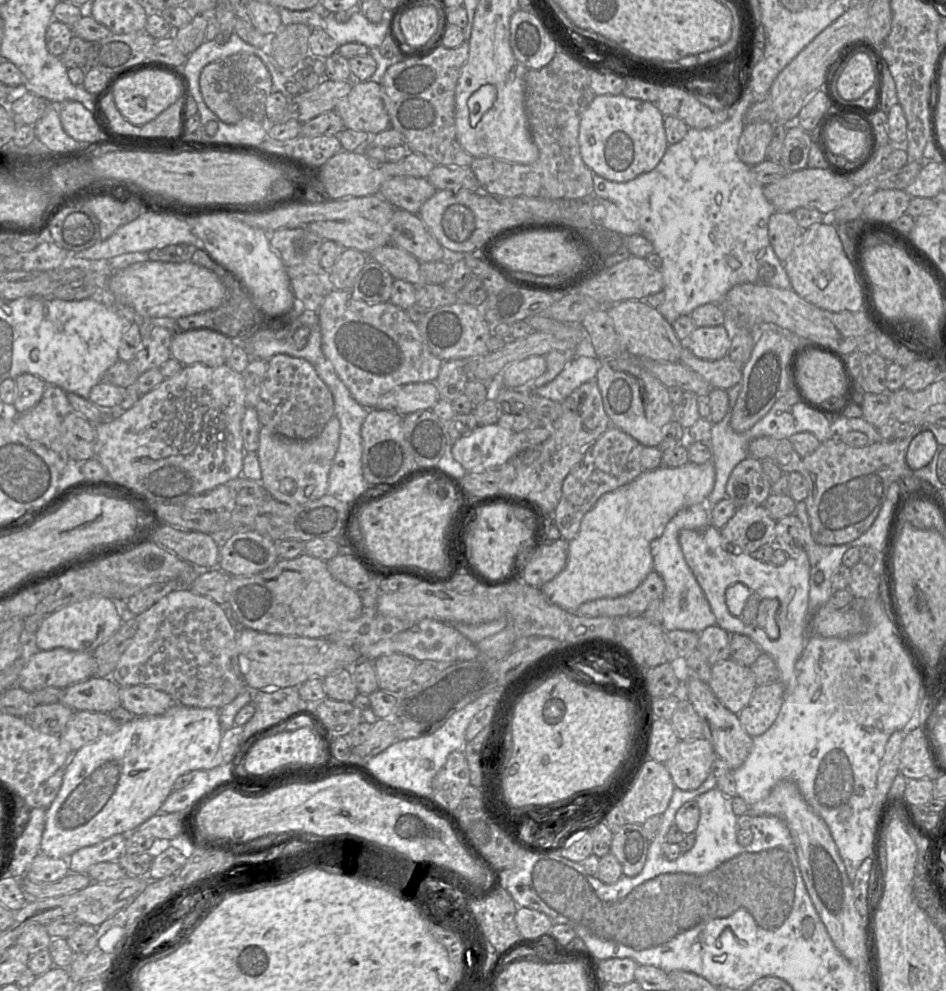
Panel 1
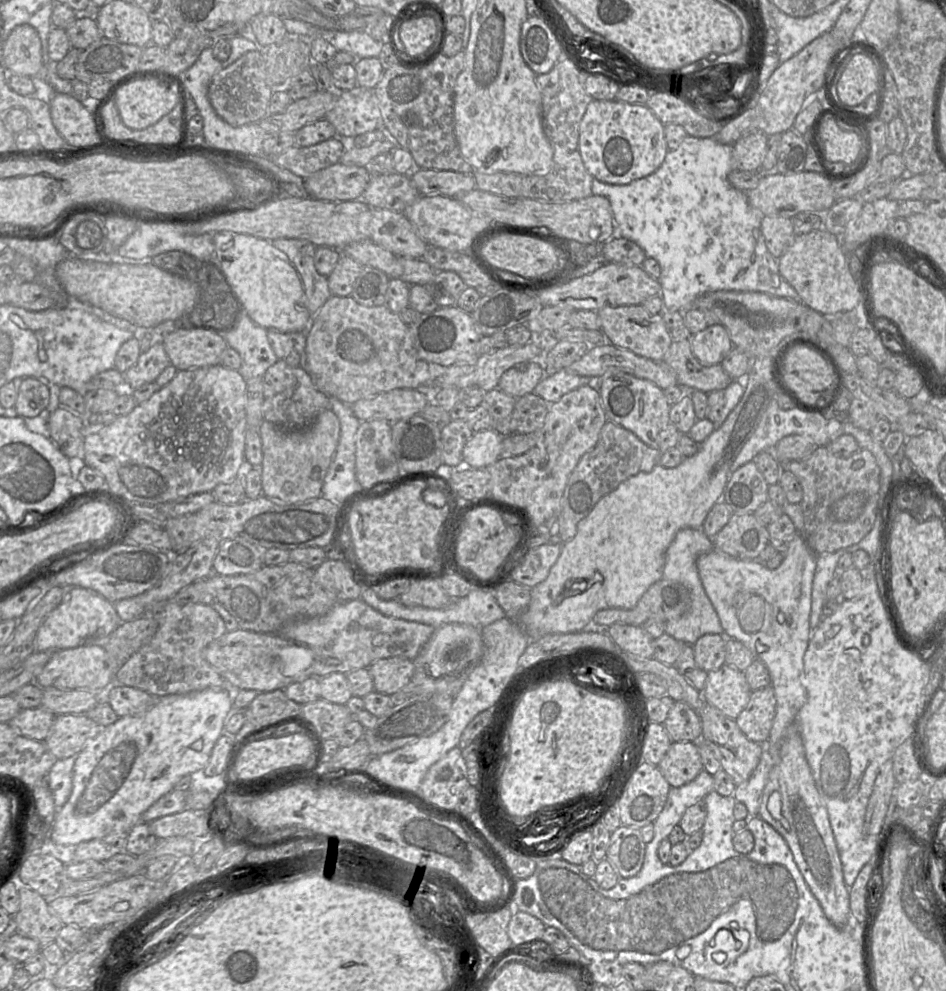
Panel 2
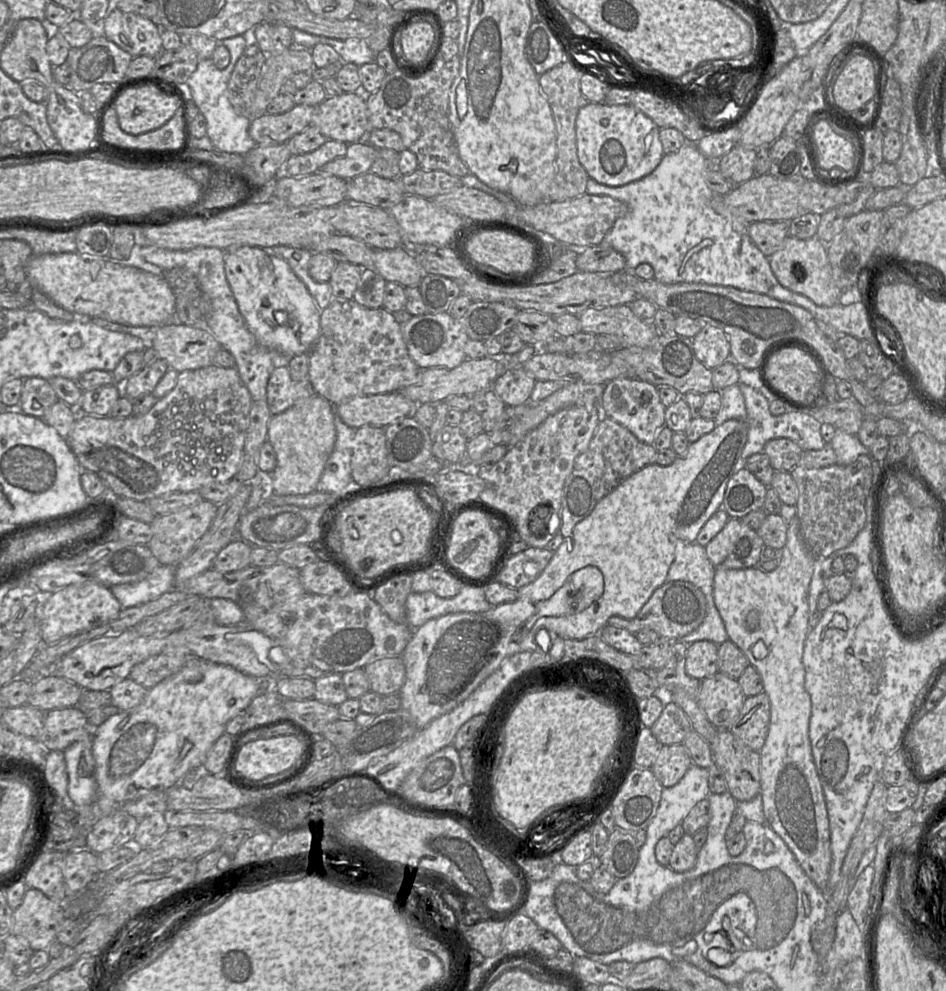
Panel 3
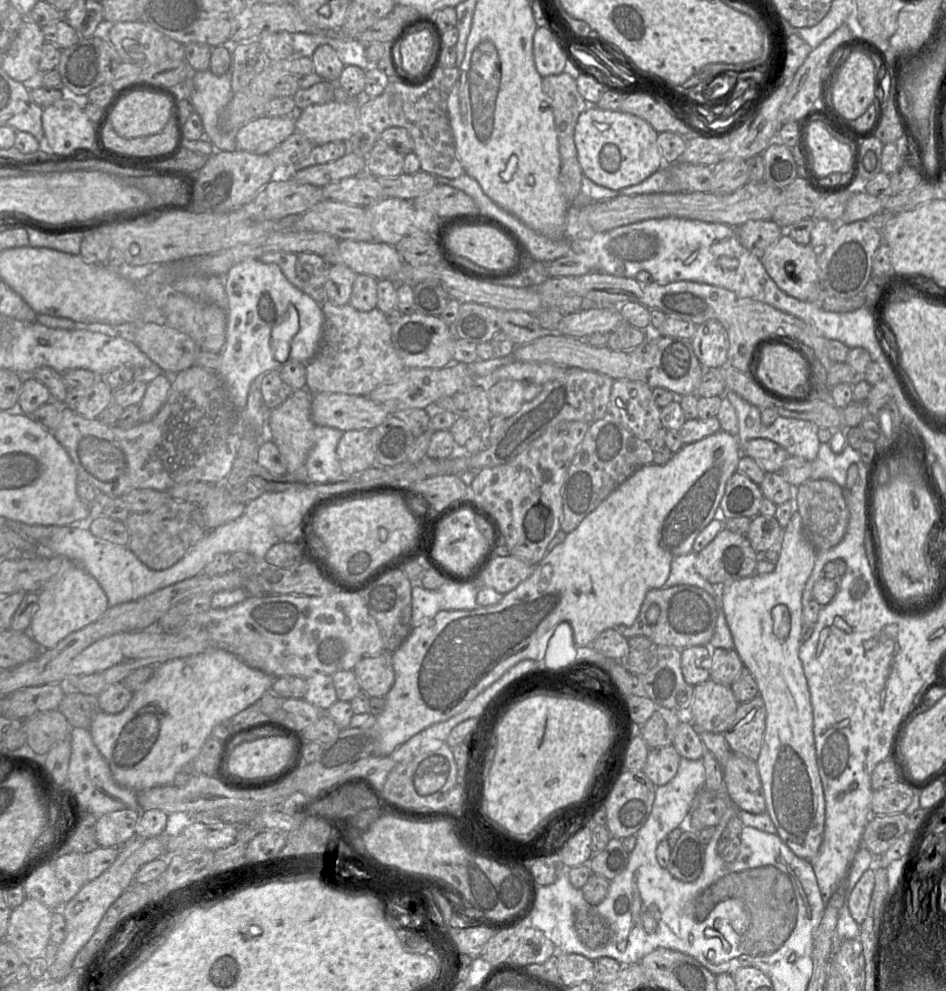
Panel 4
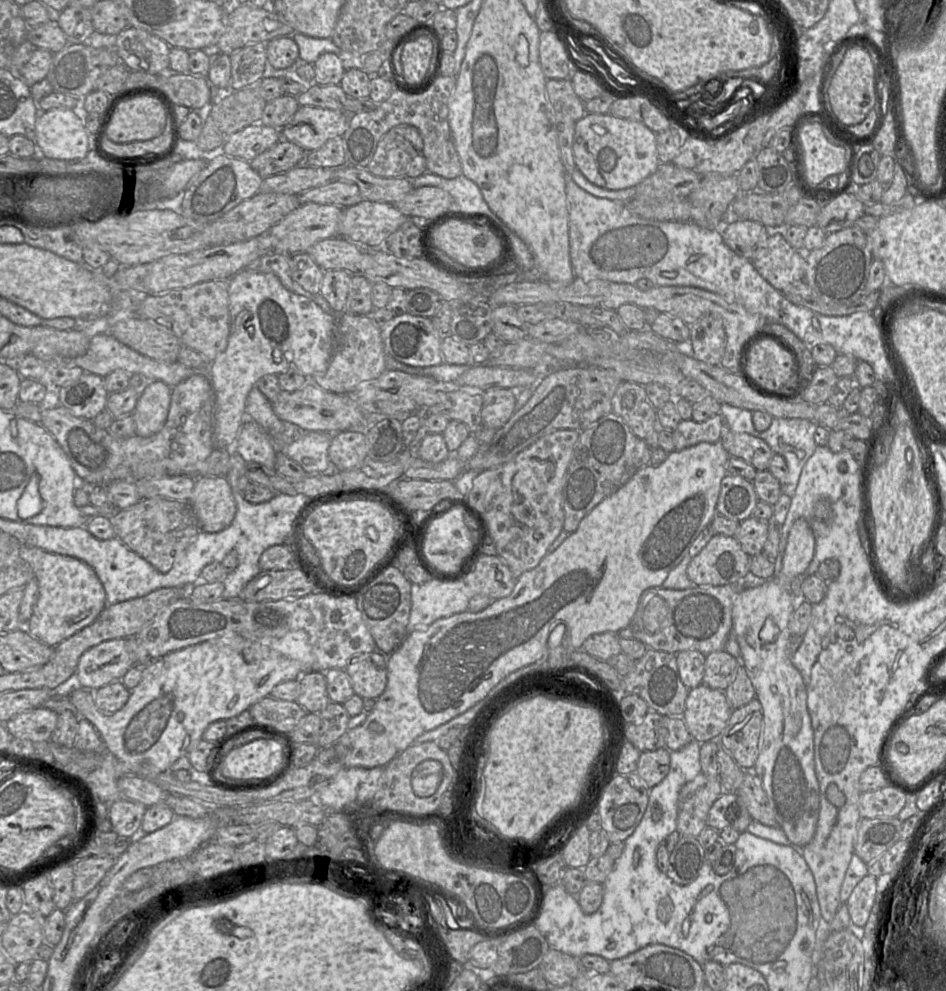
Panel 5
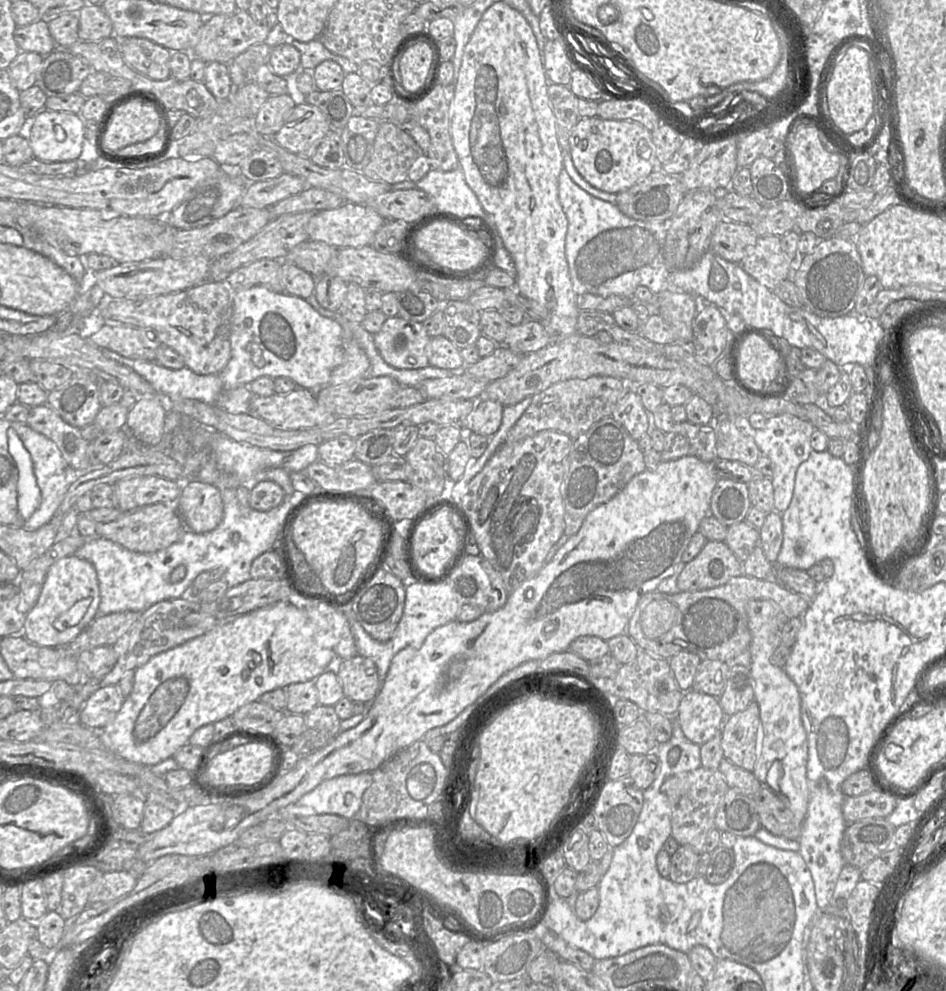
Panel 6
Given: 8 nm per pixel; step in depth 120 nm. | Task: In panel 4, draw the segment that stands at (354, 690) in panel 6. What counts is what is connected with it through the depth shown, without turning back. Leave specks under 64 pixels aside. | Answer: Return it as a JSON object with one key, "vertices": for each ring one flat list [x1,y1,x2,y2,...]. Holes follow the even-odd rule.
{"vertices":[[387,651,364,657,353,671,361,690,370,697,386,696,394,684,392,653]]}

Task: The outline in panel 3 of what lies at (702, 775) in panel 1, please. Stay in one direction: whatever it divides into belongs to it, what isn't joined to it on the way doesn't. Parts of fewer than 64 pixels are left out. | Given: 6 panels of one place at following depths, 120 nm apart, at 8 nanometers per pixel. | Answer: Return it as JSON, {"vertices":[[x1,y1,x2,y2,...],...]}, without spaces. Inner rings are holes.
{"vertices":[[683,744,662,745,651,768,664,788,676,785,692,765,691,758]]}

